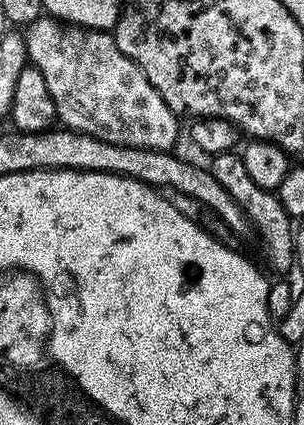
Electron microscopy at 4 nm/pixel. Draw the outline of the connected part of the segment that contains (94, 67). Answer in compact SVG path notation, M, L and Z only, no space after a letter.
M43 16L31 22L24 34L26 56L29 65L35 66L52 92L56 104L57 121L63 127L90 137L96 137L112 145L128 146L136 149L173 151L178 142L179 115L170 111L168 104L160 100L160 92L148 84L141 68L120 48L116 48L113 33L92 30L84 26L67 24L53 16Z

